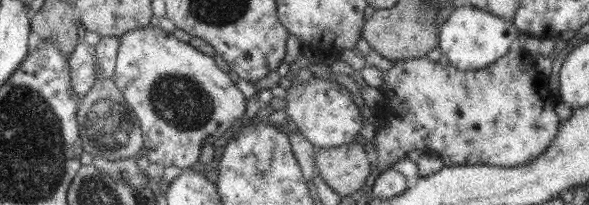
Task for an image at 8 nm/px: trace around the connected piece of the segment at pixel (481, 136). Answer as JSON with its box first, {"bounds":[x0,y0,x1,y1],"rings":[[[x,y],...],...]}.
{"bounds":[374,42,560,172],"rings":[[[515,42],[508,52],[484,68],[460,70],[452,63],[447,66],[428,57],[396,59],[393,65],[383,71],[382,88],[386,104],[379,113],[380,128],[376,129],[374,150],[376,167],[381,172],[391,169],[402,156],[413,150],[438,156],[444,167],[460,165],[500,166],[516,168],[540,158],[542,152],[552,144],[560,120],[555,107],[560,102],[557,94],[550,90],[548,80],[535,66],[534,56],[522,50]]]}

